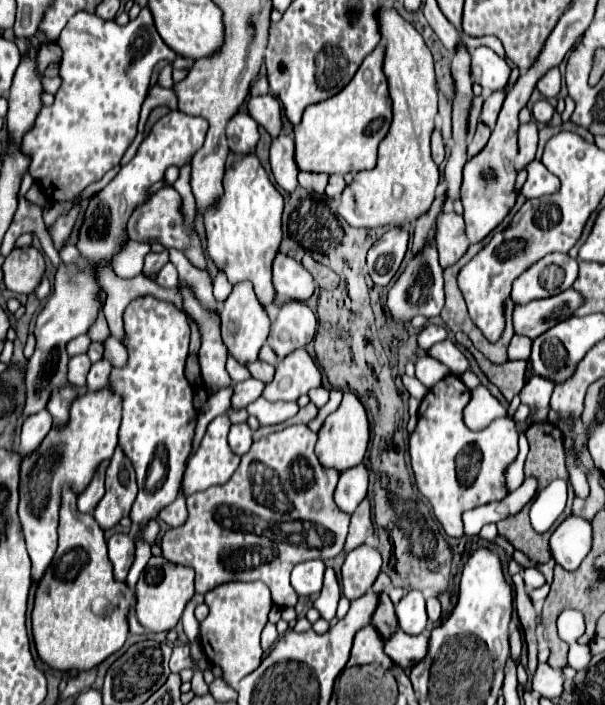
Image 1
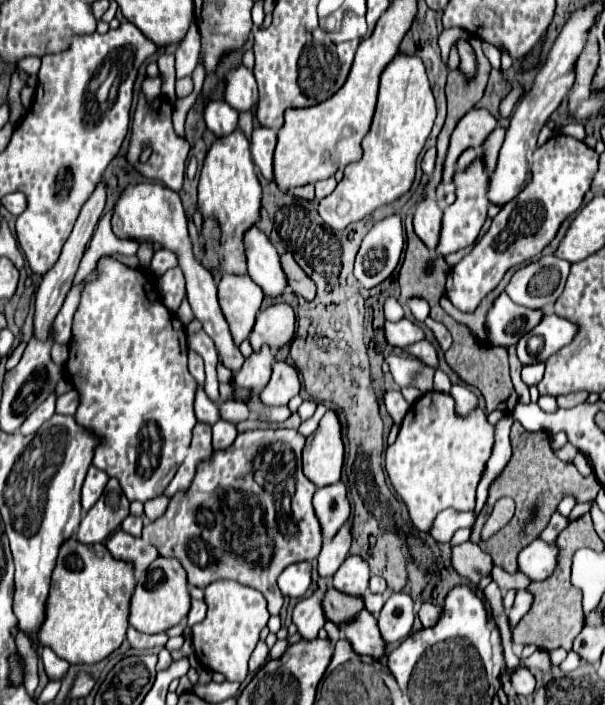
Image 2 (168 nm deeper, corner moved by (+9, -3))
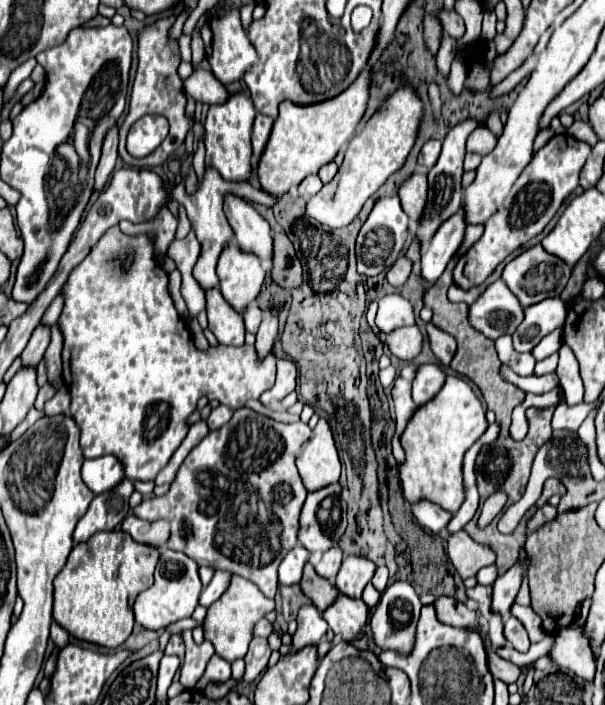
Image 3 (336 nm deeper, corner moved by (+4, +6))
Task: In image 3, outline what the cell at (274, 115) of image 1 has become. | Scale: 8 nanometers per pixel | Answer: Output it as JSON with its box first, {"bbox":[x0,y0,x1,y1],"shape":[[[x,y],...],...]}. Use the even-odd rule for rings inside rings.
{"bbox":[202,10,256,84],"shape":[[[232,10],[226,16],[216,18],[216,20],[208,20],[202,28],[202,40],[204,40],[204,46],[206,46],[206,58],[212,66],[212,72],[222,84],[238,82],[250,70],[252,60],[256,58],[256,50],[250,44],[248,34],[244,32],[244,28],[240,24],[240,12],[238,10]]]}

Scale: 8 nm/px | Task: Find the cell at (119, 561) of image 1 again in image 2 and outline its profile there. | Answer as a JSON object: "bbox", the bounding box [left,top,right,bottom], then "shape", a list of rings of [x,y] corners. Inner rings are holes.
{"bbox":[105,529,159,573],"shape":[[[123,529],[113,533],[105,545],[113,557],[133,561],[137,573],[143,573],[151,565],[151,561],[155,561],[159,557],[155,545],[145,543],[141,537],[133,537],[133,535],[125,533]]]}

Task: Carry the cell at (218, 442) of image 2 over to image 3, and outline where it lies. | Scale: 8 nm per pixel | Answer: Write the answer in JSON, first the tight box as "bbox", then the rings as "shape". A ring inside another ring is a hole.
{"bbox":[208,406,234,430],"shape":[[[218,406],[218,408],[214,408],[212,414],[208,416],[208,426],[210,426],[212,430],[218,430],[222,424],[228,424],[228,422],[232,420],[232,414],[234,414],[232,408],[228,408],[228,406]]]}

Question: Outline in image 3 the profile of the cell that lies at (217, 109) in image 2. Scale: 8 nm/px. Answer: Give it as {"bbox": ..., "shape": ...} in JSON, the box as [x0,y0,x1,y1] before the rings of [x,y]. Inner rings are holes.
{"bbox":[184,68,228,106],"shape":[[[194,68],[194,74],[184,82],[186,94],[190,94],[196,102],[214,106],[214,104],[224,104],[228,100],[228,90],[214,78],[212,72]]]}

